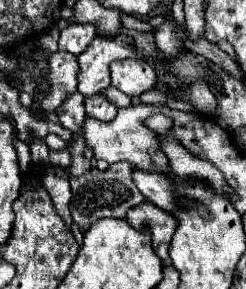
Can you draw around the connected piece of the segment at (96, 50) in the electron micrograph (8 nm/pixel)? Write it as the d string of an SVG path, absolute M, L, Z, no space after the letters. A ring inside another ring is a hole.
M121 29L119 35L115 39L99 39L95 37L95 41L87 47L87 51L83 51L77 61L79 61L79 79L77 79L77 91L85 97L95 95L103 89L109 87L109 65L111 61L117 59L147 59L153 57L157 53L155 47L155 37L153 33L139 33L139 31L129 31L129 29Z

